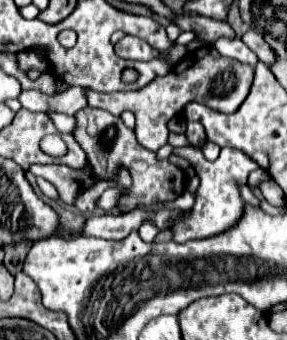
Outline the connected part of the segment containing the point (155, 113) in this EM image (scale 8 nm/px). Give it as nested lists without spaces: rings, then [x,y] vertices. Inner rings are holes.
[[[200,47],[186,53],[178,65],[170,69],[168,75],[154,79],[140,91],[120,91],[120,93],[100,93],[94,89],[84,89],[88,105],[104,109],[112,115],[122,111],[132,111],[136,115],[136,137],[138,143],[150,151],[158,151],[168,139],[168,121],[180,113],[182,105],[198,101],[220,113],[234,113],[246,99],[254,77],[254,67],[220,55],[214,47]]]

